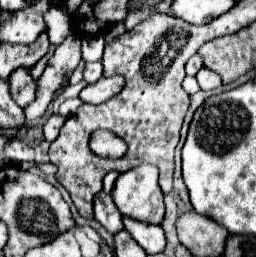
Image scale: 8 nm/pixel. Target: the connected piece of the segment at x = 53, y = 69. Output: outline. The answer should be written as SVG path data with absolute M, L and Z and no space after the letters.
M70 34L58 48L56 54L52 56L52 60L48 62L44 74L40 76L40 84L38 84L38 96L36 102L32 102L26 108L26 120L32 122L36 118L40 118L48 104L52 102L52 96L56 90L62 88L62 84L66 80L70 80L72 72L76 70L76 66L82 60L82 52L80 52L80 36Z

